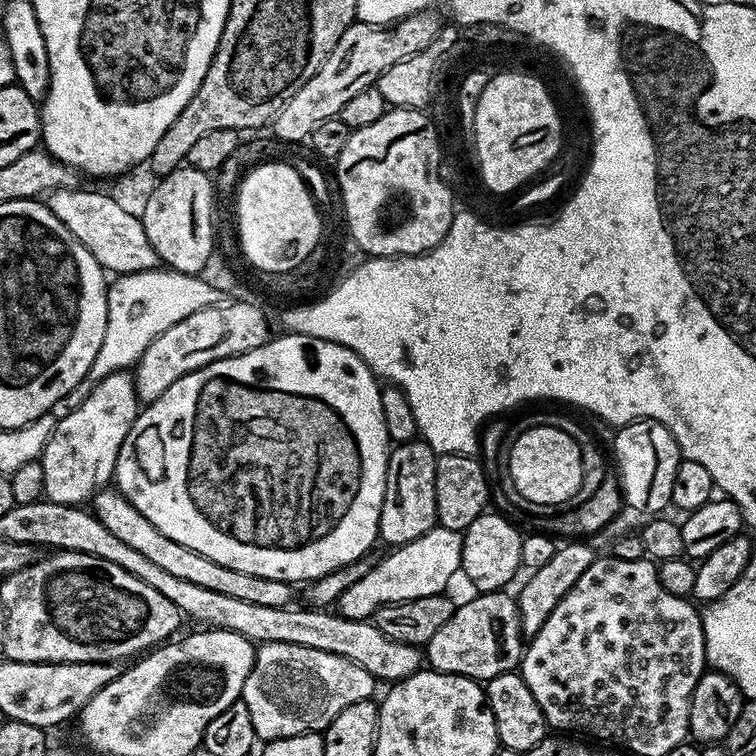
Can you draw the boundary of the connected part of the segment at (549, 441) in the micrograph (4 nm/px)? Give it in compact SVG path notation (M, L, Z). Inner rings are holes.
M545 424L531 427L525 427L521 431L520 436L512 443L512 449L506 453L508 476L516 487L517 497L539 505L567 505L578 486L582 486L584 467L580 443L570 434Z

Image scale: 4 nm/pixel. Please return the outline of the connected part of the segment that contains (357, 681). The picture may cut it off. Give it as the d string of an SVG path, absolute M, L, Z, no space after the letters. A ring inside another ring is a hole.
M270 642L256 648L256 657L244 683L242 699L246 702L246 710L250 710L250 722L254 722L257 741L267 742L307 732L323 733L324 729L330 726L330 722L334 722L334 718L338 718L338 714L346 710L346 706L373 699L377 695L376 687L378 681L375 676L338 654L314 650L310 646Z

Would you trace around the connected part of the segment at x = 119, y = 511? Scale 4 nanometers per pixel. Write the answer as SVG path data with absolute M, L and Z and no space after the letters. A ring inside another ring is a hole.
M101 490L94 497L94 515L114 534L114 538L126 542L126 546L138 550L142 558L150 558L162 570L174 574L174 578L183 578L186 582L194 582L194 586L206 586L206 590L218 590L218 594L227 594L230 598L239 598L241 602L258 602L258 606L282 606L289 607L293 603L293 585L287 580L275 580L274 578L262 578L254 574L246 574L242 570L230 570L230 566L222 566L162 534L153 526L144 515L122 495L119 490Z

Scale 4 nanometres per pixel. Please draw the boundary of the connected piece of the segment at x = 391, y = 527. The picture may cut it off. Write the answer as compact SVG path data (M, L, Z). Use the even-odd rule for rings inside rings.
M420 438L395 445L389 451L379 535L379 539L385 540L388 546L409 544L414 542L414 538L422 538L431 528L437 527L434 490L436 457L437 453L432 451L432 447Z

